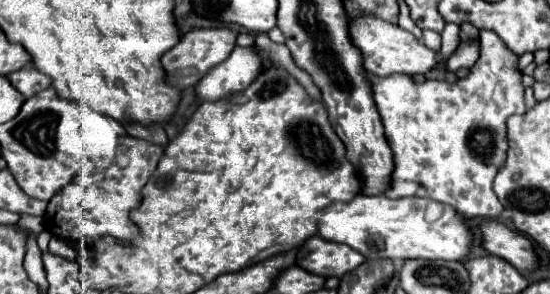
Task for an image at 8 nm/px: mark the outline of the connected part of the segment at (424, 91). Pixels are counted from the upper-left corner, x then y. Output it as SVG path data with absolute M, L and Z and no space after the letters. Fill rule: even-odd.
M481 33L481 55L471 67L469 75L465 79L459 79L457 83L447 83L443 79L417 83L409 75L377 77L373 73L367 73L375 105L385 127L385 139L393 151L395 161L393 185L385 193L387 197L429 197L439 203L451 205L463 219L499 217L503 205L493 193L493 177L505 163L507 155L505 121L511 115L521 115L527 111L523 103L521 73L515 69L515 63L517 55L509 53L509 49L501 45L497 33Z

